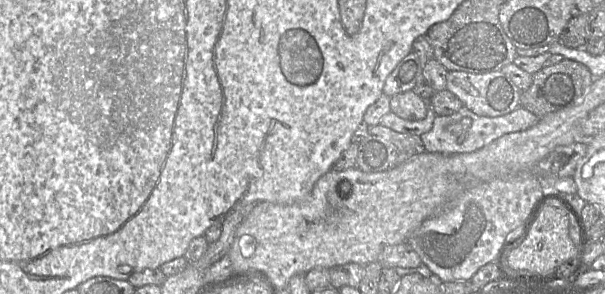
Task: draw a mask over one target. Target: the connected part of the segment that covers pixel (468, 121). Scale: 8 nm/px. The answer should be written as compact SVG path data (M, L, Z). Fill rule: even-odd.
M463 106L452 115L437 115L434 119L432 129L420 135L420 138L425 151L429 153L469 153L489 145L505 134L526 130L534 126L539 119L539 117L522 106L519 106L506 115L498 117L479 116Z

